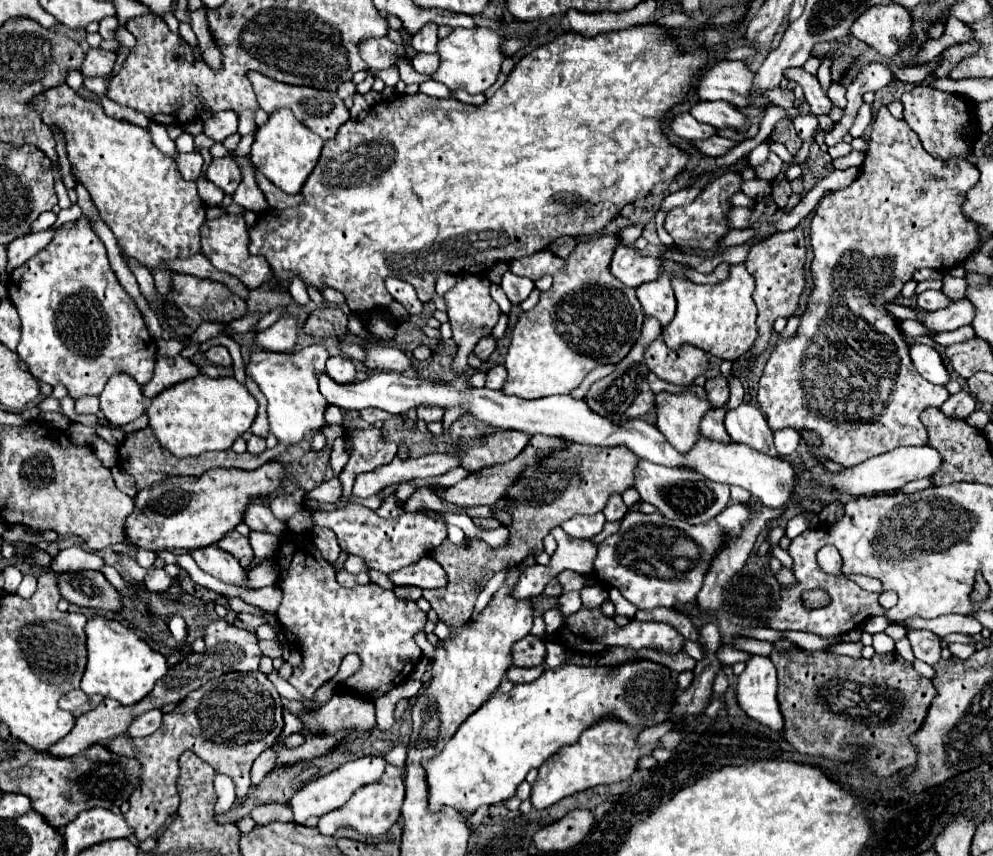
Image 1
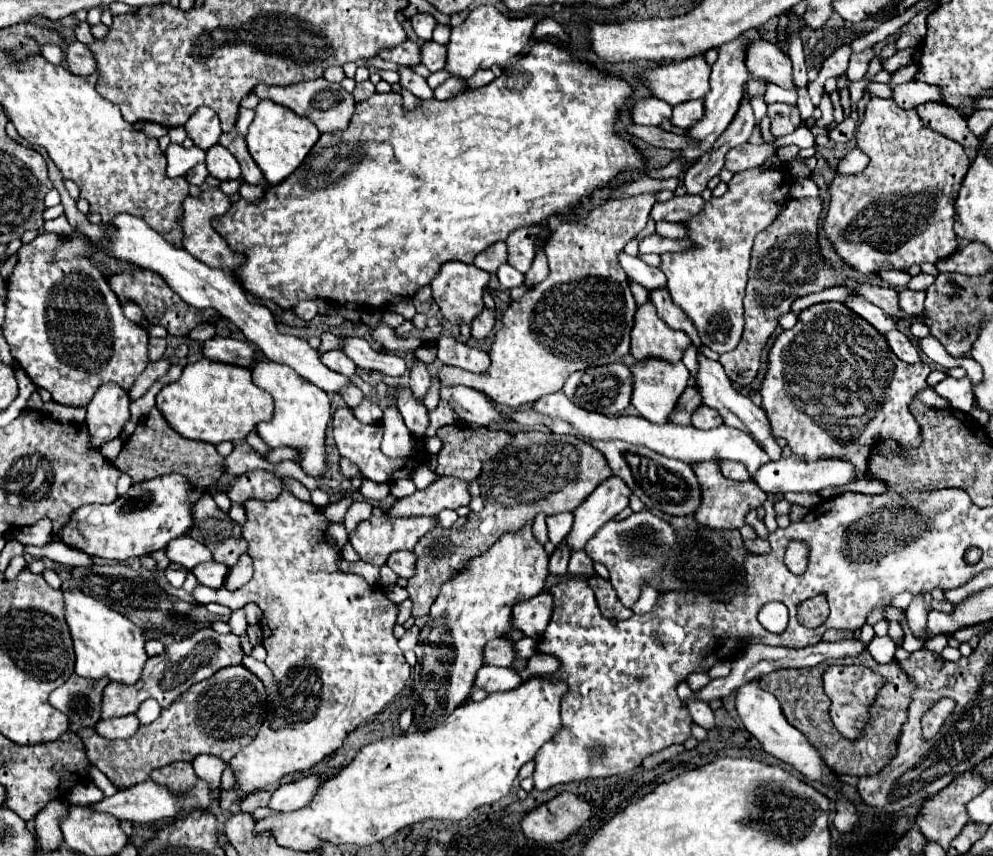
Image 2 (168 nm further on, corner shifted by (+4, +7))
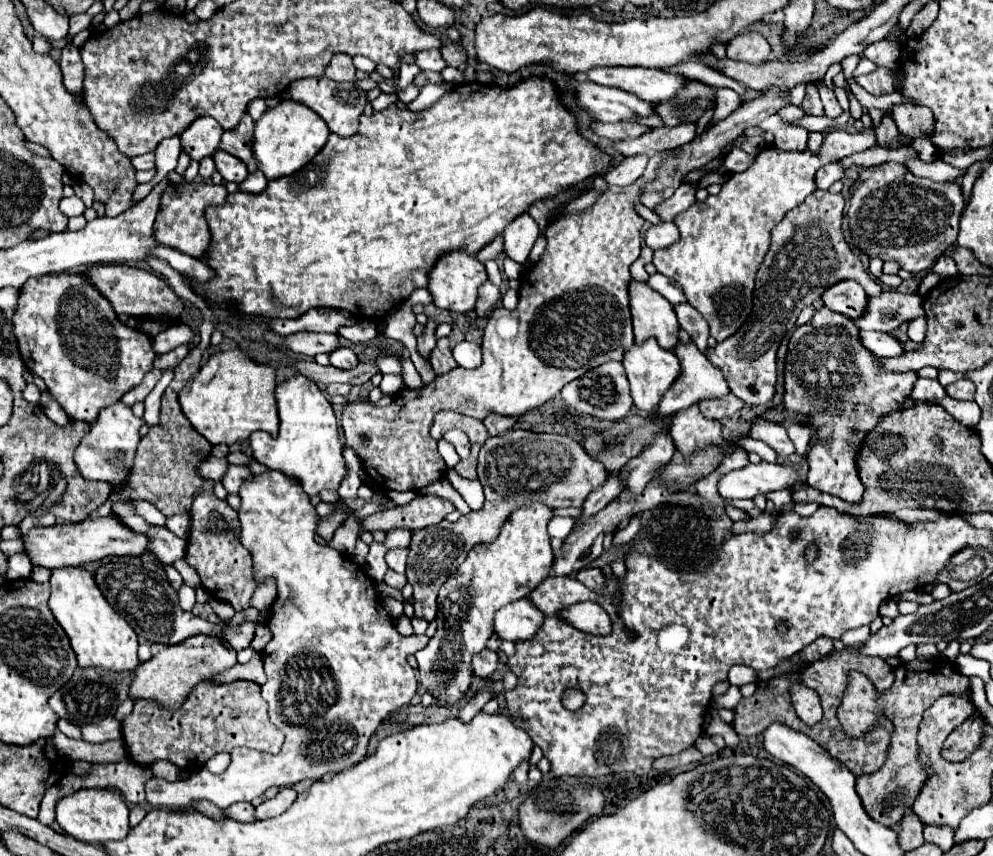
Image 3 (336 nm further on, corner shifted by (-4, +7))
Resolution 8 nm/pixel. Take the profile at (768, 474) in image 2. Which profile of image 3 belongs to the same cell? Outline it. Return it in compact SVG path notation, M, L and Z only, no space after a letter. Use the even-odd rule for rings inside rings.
M761 461L731 471L719 481L719 493L727 499L747 499L759 493L791 489L799 481L799 471L783 463Z

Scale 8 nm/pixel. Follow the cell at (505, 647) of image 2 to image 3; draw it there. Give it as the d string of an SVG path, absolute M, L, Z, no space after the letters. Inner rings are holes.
M483 649L481 653L477 653L471 661L471 669L475 675L479 677L489 677L497 667L499 667L499 653L497 651L491 651L491 649Z

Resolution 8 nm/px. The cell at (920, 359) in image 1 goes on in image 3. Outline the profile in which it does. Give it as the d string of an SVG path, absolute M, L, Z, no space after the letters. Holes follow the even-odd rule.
M863 331L861 333L863 345L877 357L899 357L905 353L901 341L889 333L877 333L877 331Z

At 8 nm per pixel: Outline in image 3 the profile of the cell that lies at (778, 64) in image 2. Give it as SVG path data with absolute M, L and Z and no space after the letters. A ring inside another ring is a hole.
M747 31L727 43L727 57L749 65L761 65L771 57L771 47L761 33Z

